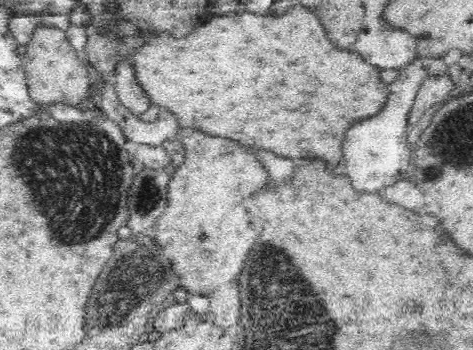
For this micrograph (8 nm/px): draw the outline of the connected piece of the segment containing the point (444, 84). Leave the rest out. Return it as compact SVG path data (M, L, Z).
M447 72L443 76L429 76L425 79L418 90L414 106L409 115L409 122L417 125L421 114L435 104L445 101L456 87L456 80Z

